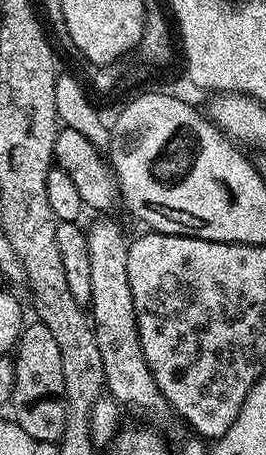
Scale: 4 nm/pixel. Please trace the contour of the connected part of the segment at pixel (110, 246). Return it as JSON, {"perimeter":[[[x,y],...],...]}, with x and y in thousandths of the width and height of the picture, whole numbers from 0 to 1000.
{"perimeter":[[[383,477],[353,501],[323,508],[331,521],[331,558],[346,598],[346,653],[331,677],[353,714],[361,767],[376,767],[376,793],[391,793],[391,829],[398,831],[398,859],[462,897],[508,903],[549,921],[579,921],[590,912],[628,910],[632,888],[624,875],[602,864],[571,820],[556,811],[556,793],[541,785],[541,767],[526,758],[519,738],[519,699],[504,686],[504,655],[496,626],[481,618],[481,547],[489,534],[459,510],[444,490],[425,490],[414,477]]]}

